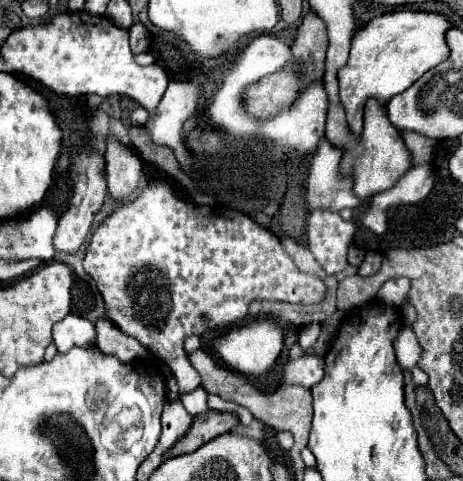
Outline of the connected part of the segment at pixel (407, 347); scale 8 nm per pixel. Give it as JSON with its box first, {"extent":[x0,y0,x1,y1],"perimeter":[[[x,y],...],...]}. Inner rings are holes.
{"extent":[394,327,422,371],"perimeter":[[[404,327],[400,331],[398,339],[394,341],[394,349],[396,349],[396,359],[398,359],[400,367],[408,369],[408,371],[412,371],[422,357],[422,347],[416,341],[416,335],[410,327]]]}

